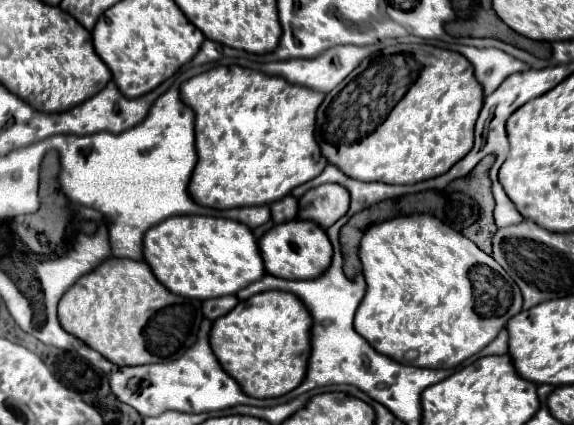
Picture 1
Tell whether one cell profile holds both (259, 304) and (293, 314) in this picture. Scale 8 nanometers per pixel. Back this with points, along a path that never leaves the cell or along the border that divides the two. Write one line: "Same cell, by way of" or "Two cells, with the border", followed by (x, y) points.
Same cell, by way of (280, 297)

